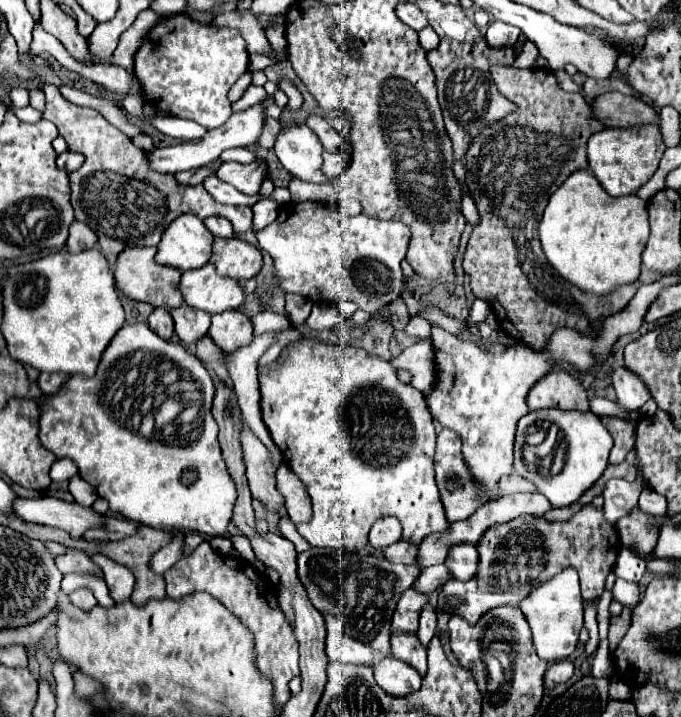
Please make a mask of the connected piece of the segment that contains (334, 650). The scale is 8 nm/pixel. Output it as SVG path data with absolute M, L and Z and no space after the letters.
M325 616L327 624L327 656L329 660L339 660L343 664L365 664L371 666L375 660L373 650L347 636L341 630L341 620L335 616Z

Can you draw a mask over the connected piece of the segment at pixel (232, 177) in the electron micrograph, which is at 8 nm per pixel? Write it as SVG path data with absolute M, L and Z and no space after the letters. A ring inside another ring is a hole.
M223 162L217 170L217 178L235 186L239 192L255 196L259 194L261 182L265 178L265 166L259 166L257 162L251 164L239 164L239 162Z

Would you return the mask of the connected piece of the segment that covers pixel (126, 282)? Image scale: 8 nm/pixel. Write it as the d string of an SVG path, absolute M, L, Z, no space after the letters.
M129 248L129 250L123 250L117 256L115 270L113 270L117 288L125 296L129 296L133 300L139 300L139 302L149 302L153 306L165 306L165 308L181 306L183 304L183 296L179 292L181 272L175 270L175 268L169 268L169 266L155 264L153 256L155 256L155 248Z

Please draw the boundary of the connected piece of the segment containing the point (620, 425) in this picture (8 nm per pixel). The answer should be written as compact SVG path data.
M619 420L615 424L605 424L615 440L615 446L609 454L609 462L611 464L619 464L625 460L627 452L633 448L633 442L635 442L635 424L633 422L625 422L625 420Z

